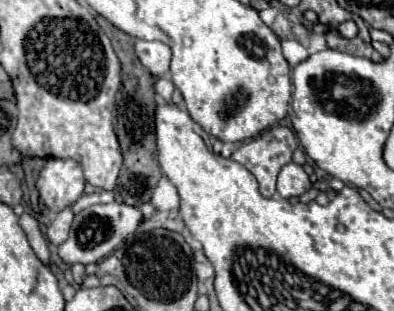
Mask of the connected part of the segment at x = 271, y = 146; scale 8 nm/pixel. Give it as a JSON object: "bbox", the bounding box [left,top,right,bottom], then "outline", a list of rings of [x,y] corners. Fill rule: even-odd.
{"bbox":[232,127,298,197],"outline":[[[272,127],[260,133],[256,139],[240,145],[232,159],[244,165],[260,185],[264,197],[276,195],[276,177],[280,169],[292,161],[292,153],[298,147],[294,133],[288,127]]]}

